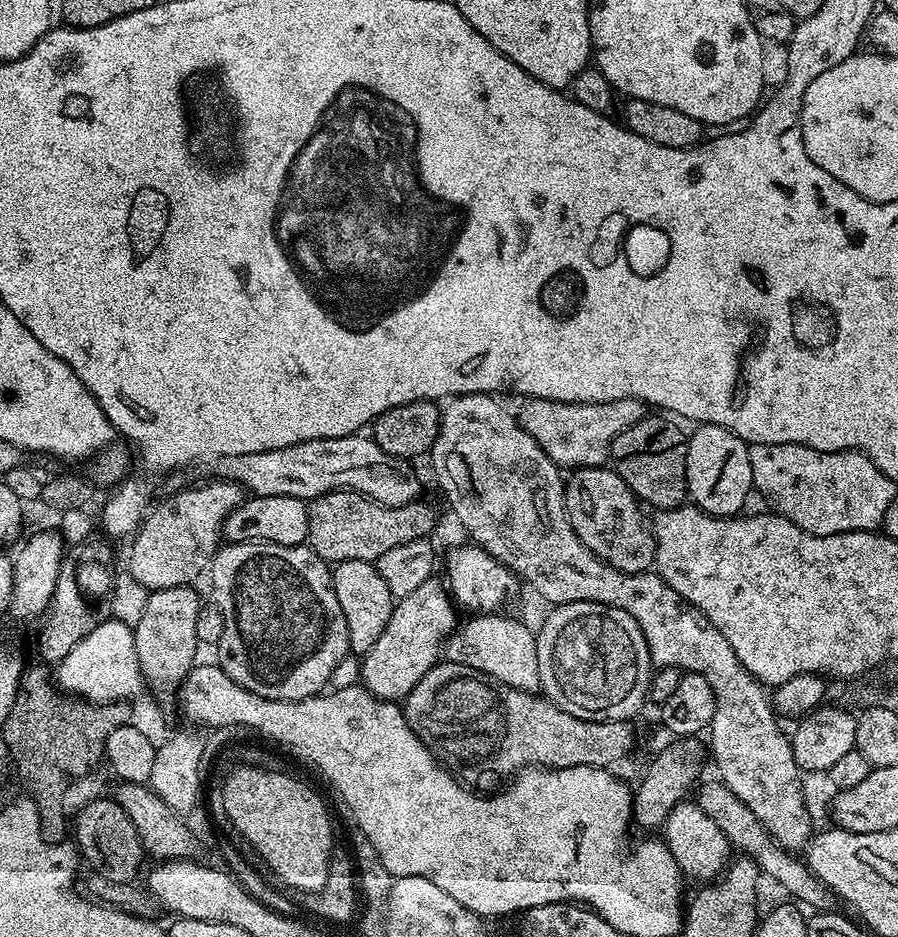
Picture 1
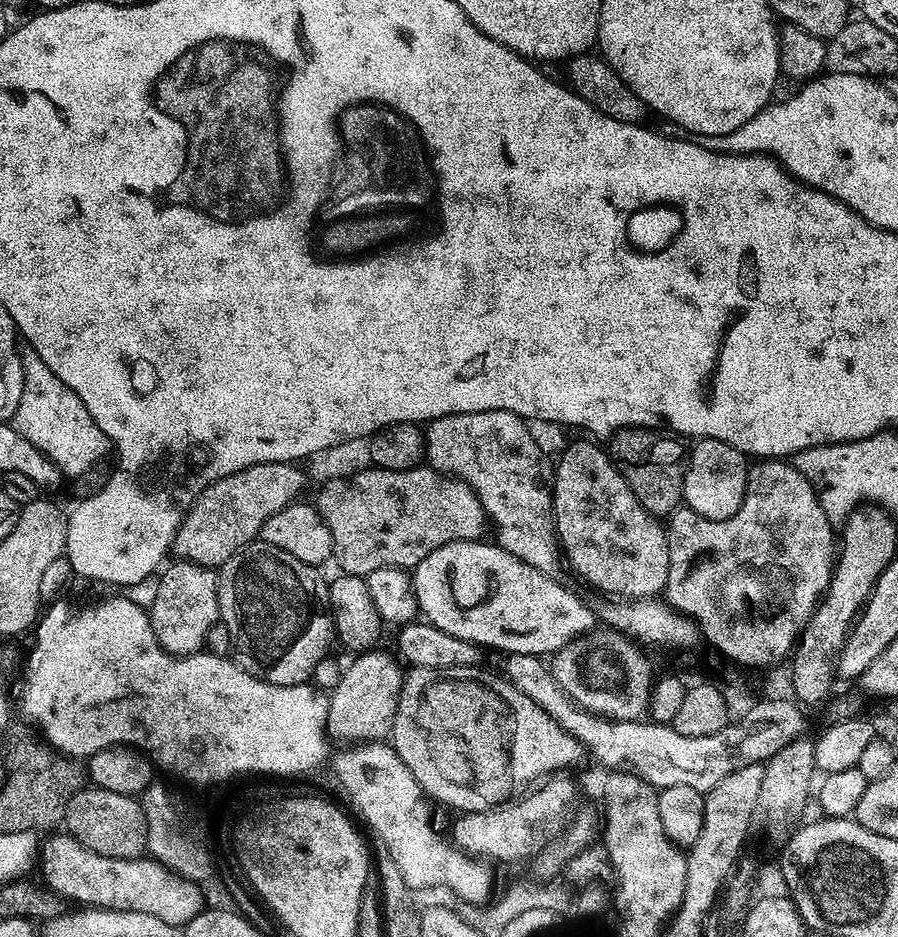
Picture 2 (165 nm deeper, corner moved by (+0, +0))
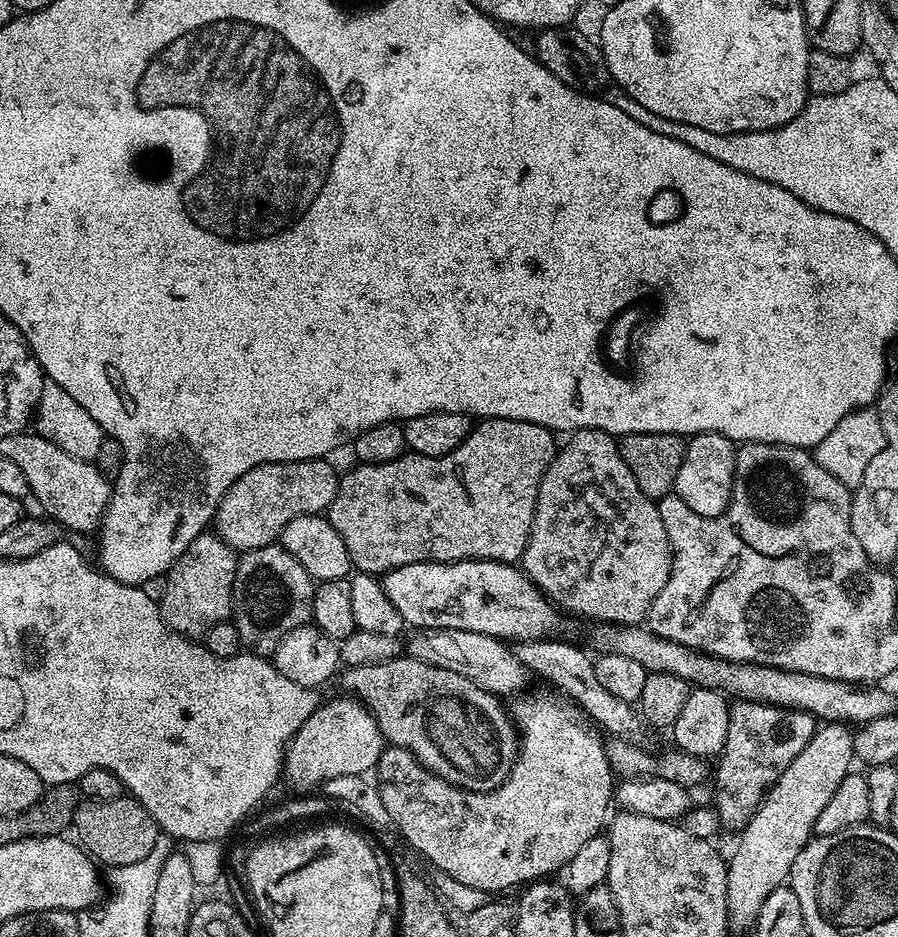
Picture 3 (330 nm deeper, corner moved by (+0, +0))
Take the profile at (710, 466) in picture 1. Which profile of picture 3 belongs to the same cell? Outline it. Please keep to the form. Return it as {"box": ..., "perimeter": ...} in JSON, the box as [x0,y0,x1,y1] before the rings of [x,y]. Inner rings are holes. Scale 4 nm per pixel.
{"box":[674,432,736,518],"perimeter":[[[698,432],[695,436],[691,437],[687,441],[684,457],[682,458],[682,470],[678,470],[678,478],[676,479],[676,486],[674,489],[675,495],[682,498],[682,502],[686,502],[686,506],[690,506],[690,510],[694,510],[694,514],[701,518],[706,516],[717,516],[722,514],[728,508],[728,503],[732,497],[732,483],[734,482],[734,470],[736,469],[736,448],[734,447],[733,441],[727,440],[722,434],[717,432]]]}

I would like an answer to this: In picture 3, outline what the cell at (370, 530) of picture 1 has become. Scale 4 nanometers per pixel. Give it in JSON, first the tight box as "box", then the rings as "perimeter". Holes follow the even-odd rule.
{"box":[327,418,558,574],"perimeter":[[[484,418],[480,424],[471,429],[468,437],[445,456],[423,456],[417,452],[405,451],[394,462],[382,462],[381,464],[355,465],[353,472],[343,473],[340,476],[340,485],[336,491],[334,502],[327,510],[327,517],[338,530],[342,542],[346,542],[346,550],[352,559],[352,567],[356,572],[369,574],[383,574],[394,570],[398,566],[404,566],[404,560],[414,562],[438,562],[439,564],[452,564],[456,560],[496,560],[499,564],[515,565],[521,559],[528,545],[528,539],[532,533],[534,522],[534,510],[538,502],[538,486],[550,466],[550,462],[558,451],[558,440],[551,428],[543,428],[534,422],[522,422],[510,418]]]}

